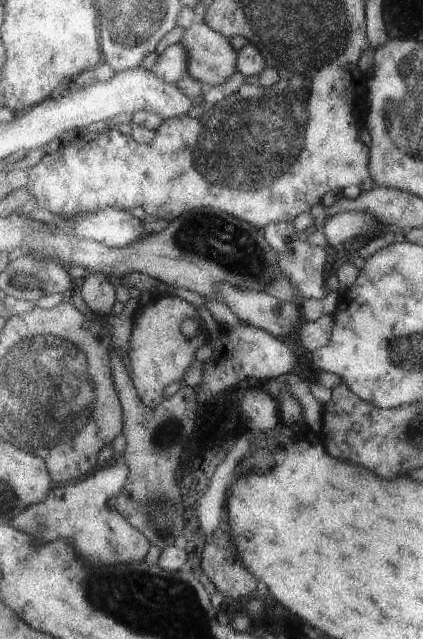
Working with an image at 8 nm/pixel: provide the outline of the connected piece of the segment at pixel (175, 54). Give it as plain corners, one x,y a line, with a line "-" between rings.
180,42
169,46
158,59
158,63
151,68
160,79
177,83
189,74
190,54
186,46

